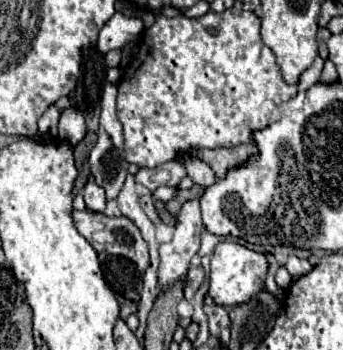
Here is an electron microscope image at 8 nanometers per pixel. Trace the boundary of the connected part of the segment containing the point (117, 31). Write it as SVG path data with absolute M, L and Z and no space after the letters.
M116 13L100 31L96 48L102 54L122 48L127 43L137 40L141 31L144 31L144 24L140 18Z

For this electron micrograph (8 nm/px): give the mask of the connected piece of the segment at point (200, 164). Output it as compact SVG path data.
M198 157L186 159L186 161L184 161L184 167L186 167L188 177L192 177L194 183L198 183L198 185L202 185L202 187L210 187L210 185L216 183L216 177L214 177L212 169L210 169L204 161L200 161Z

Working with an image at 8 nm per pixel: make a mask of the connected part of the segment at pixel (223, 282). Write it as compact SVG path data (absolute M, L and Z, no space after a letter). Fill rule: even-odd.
M220 241L212 253L212 269L210 269L210 289L208 295L216 305L234 307L250 301L264 285L268 271L268 261L262 253L256 253L236 241Z

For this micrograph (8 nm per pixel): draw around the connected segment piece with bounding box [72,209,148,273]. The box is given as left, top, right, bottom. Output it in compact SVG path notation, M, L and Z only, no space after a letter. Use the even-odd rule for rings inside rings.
M88 209L74 211L72 217L80 235L86 237L98 253L126 257L144 273L148 267L148 245L142 239L140 229L128 217L108 217Z

